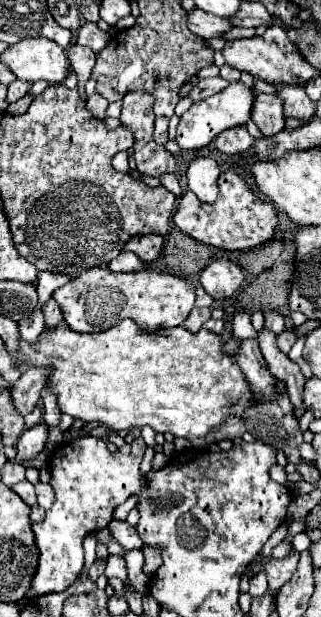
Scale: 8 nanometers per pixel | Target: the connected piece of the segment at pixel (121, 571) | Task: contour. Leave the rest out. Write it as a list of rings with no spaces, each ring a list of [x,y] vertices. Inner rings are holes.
[[[108,557],[108,561],[106,561],[106,571],[104,571],[104,575],[106,577],[118,577],[118,579],[122,579],[122,581],[126,581],[126,577],[128,577],[128,567],[126,567],[126,561],[124,561],[124,557]]]

